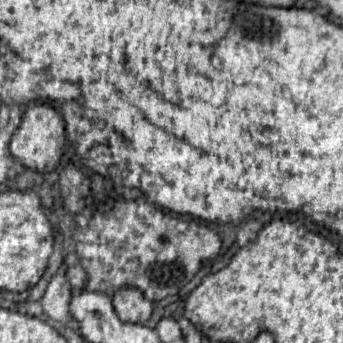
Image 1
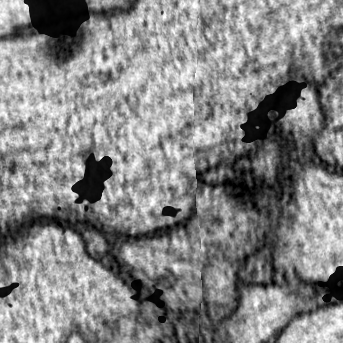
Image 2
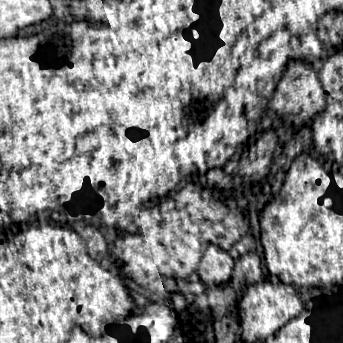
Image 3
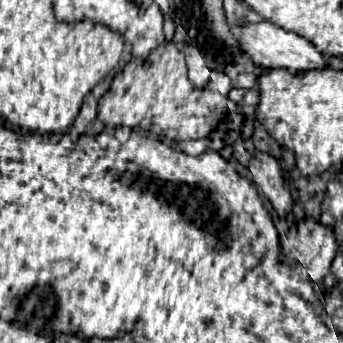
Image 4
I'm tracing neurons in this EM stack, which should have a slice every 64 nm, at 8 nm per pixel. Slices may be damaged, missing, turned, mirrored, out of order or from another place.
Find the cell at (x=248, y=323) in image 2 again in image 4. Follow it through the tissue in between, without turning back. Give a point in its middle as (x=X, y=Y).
(x=276, y=48)

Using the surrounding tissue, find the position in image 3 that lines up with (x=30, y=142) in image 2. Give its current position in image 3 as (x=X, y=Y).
(x=29, y=142)

